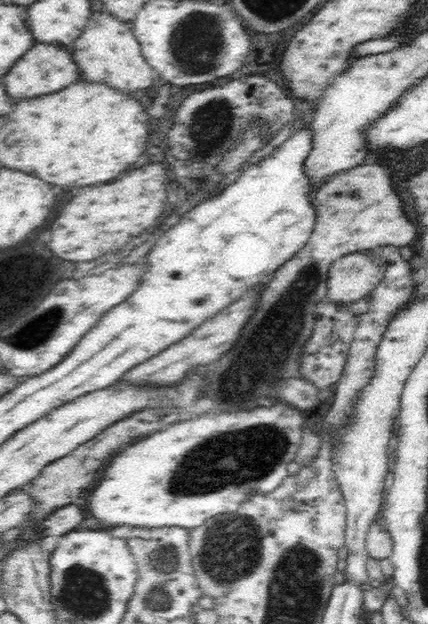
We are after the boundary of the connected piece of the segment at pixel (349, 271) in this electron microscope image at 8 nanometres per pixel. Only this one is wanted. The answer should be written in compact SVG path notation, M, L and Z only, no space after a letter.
M375 250L346 254L331 264L327 271L327 299L349 306L366 296L384 278L384 262Z

